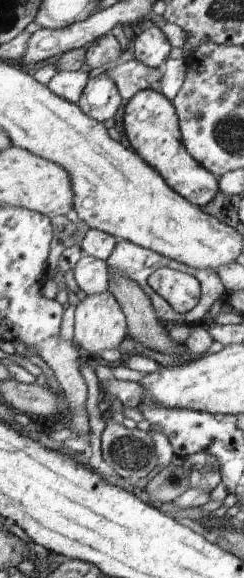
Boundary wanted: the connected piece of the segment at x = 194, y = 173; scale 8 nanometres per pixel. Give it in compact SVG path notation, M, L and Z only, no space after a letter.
M141 90L127 102L123 122L125 135L134 150L152 168L156 168L178 194L199 207L214 198L218 190L216 180L212 173L188 152L183 142L177 108L169 97L164 96L161 91Z

